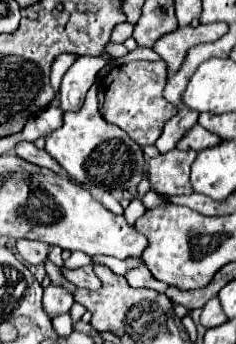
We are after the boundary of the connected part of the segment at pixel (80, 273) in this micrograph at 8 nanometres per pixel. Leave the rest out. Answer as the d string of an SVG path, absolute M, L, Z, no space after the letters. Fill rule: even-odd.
M81 266L81 268L75 268L75 270L67 270L63 268L61 270L63 276L73 282L77 288L87 288L87 290L97 290L101 286L99 278L95 276L93 272L93 266Z

